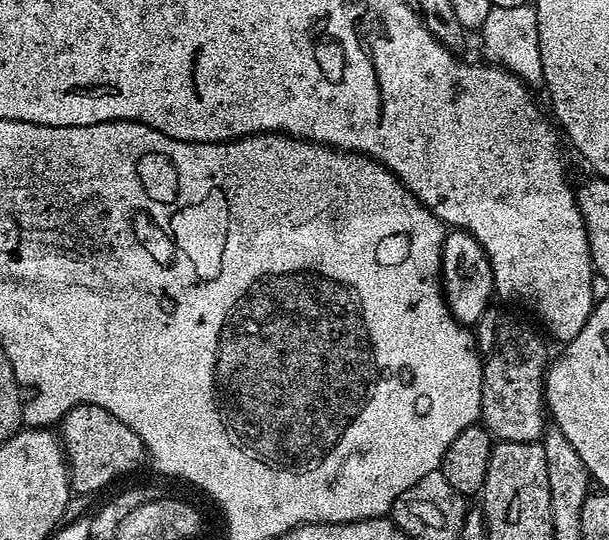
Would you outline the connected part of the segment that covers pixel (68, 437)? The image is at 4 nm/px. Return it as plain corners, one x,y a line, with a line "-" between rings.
79,404
71,408
64,415
64,419
58,425
58,435
60,443
64,445
64,458
68,461
68,482
73,493
96,494
99,488
104,488
115,476
124,476
127,472
132,472
140,463
145,463
146,449
142,438
130,430
114,414
102,410
102,406
93,404

